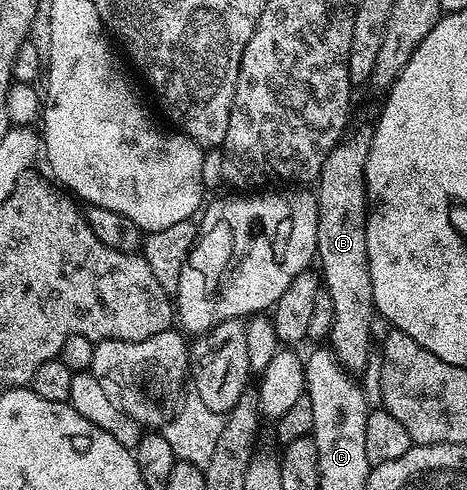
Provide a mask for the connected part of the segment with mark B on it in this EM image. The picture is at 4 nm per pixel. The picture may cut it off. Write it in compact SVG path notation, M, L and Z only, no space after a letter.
M360 127L349 130L344 138L325 159L322 165L318 185L320 191L315 192L316 212L318 213L318 233L316 234L316 259L319 274L322 276L323 290L328 292L333 302L333 325L330 334L330 349L336 360L349 373L364 371L368 367L368 350L372 343L372 315L374 319L374 293L368 268L368 250L366 249L366 225L368 224L368 207L366 206L366 184L364 170L372 144L372 131Z

